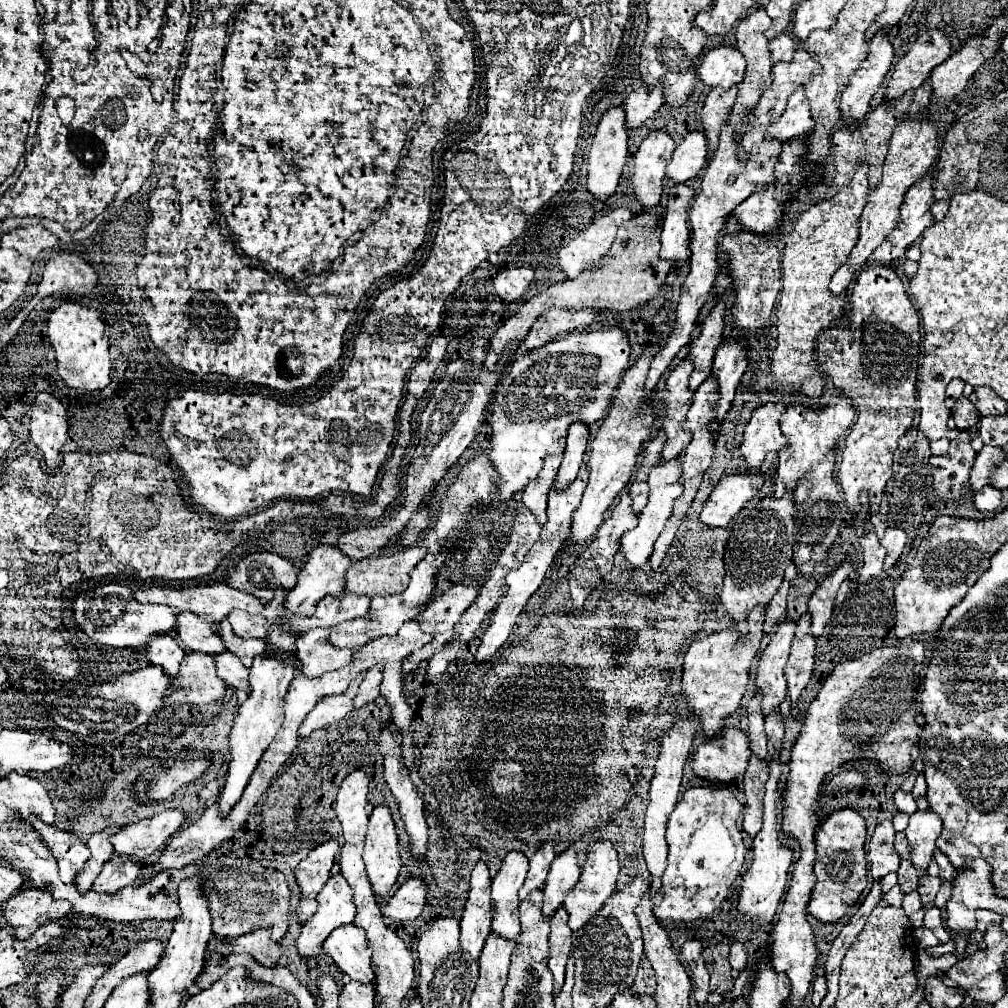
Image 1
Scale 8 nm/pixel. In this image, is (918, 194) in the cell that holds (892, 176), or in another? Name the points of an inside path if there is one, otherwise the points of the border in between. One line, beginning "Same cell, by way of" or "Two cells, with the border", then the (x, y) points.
Two cells, with the border (886, 238), (895, 229), (895, 225), (899, 221), (899, 209), (903, 204), (907, 191), (913, 185), (919, 184), (920, 178), (926, 177), (931, 173)

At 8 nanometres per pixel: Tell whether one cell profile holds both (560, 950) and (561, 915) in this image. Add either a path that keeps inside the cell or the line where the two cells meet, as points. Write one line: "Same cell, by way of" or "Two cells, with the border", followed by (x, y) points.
Same cell, by way of (558, 932)

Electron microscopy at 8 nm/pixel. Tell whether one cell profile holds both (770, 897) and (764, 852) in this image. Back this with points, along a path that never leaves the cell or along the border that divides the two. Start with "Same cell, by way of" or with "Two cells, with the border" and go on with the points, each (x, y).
Same cell, by way of (771, 875)

